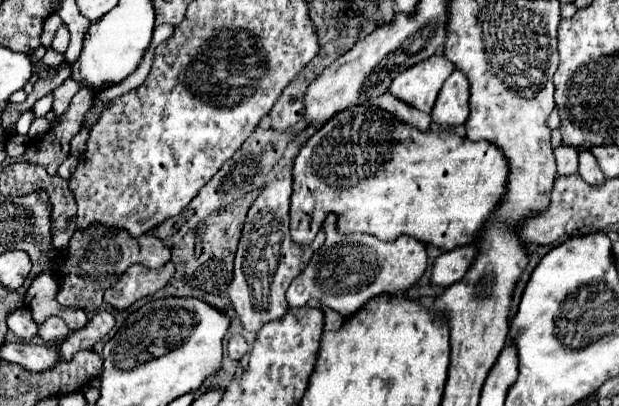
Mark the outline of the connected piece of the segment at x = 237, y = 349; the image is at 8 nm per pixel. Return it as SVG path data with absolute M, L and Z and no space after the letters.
M234 335L234 337L228 341L228 355L230 355L232 361L240 361L248 351L250 351L250 347L248 347L248 343L246 343L244 337Z

